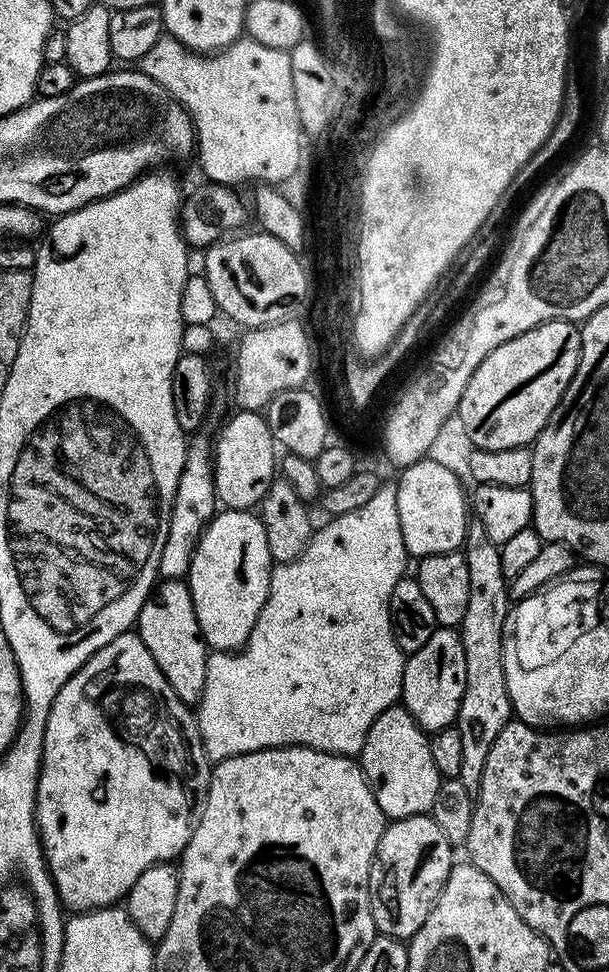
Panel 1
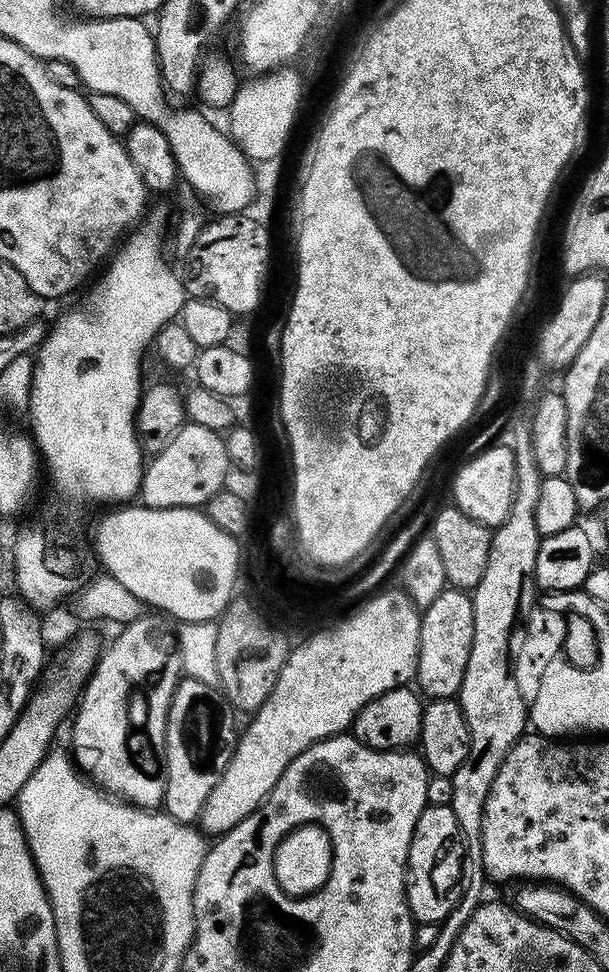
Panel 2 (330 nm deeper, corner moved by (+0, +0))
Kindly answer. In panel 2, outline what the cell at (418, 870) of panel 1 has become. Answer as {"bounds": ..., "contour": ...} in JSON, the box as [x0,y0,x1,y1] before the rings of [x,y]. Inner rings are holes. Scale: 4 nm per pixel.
{"bounds":[408,804,464,924],"contour":[[[429,804],[414,826],[414,838],[408,855],[408,905],[413,921],[440,924],[448,917],[454,903],[454,893],[460,884],[460,867],[464,857],[464,839],[450,806]]]}

